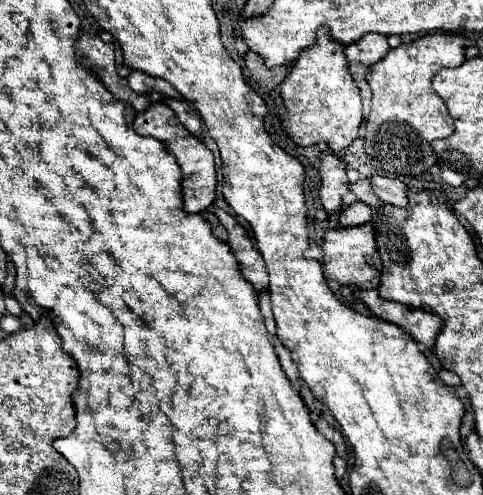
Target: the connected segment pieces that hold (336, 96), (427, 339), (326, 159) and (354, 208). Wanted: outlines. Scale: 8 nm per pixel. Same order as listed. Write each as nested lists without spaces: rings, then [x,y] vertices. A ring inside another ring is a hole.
[[[321,31],[317,47],[303,51],[297,63],[291,65],[287,79],[281,83],[281,97],[287,109],[287,113],[281,117],[281,129],[297,145],[307,147],[325,143],[325,149],[341,151],[355,141],[363,123],[359,89],[349,75],[343,47],[337,47],[337,43],[329,39],[327,31]]]
[[[359,289],[357,297],[365,301],[365,305],[369,307],[369,311],[373,315],[377,315],[383,321],[389,321],[389,323],[403,327],[417,343],[425,345],[427,349],[433,347],[435,337],[439,335],[439,331],[443,327],[443,319],[439,315],[423,311],[423,309],[409,307],[409,305],[403,305],[403,303],[381,299],[375,289],[371,289],[371,291]]]
[[[323,153],[321,165],[319,165],[319,175],[321,175],[321,185],[319,185],[319,201],[327,215],[333,215],[335,211],[341,209],[341,199],[349,191],[349,179],[345,175],[345,163],[331,153]]]
[[[359,201],[345,207],[339,215],[339,227],[359,227],[369,221],[371,221],[371,209]]]

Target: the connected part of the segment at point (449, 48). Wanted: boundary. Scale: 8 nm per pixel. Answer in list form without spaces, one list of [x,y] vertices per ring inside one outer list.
[[[425,35],[417,41],[409,41],[395,49],[389,49],[389,53],[381,61],[369,67],[367,83],[371,85],[371,91],[373,91],[373,103],[371,103],[369,121],[365,123],[365,151],[369,157],[381,163],[381,169],[385,173],[413,177],[413,175],[421,175],[429,171],[429,167],[437,163],[437,155],[431,149],[431,141],[449,137],[455,131],[455,125],[447,111],[447,105],[435,93],[431,81],[439,69],[457,67],[463,61],[465,61],[465,37],[461,35]]]

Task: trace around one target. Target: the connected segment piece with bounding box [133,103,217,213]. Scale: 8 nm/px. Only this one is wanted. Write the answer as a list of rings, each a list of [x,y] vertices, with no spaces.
[[[153,103],[147,111],[139,113],[133,121],[133,129],[139,135],[149,135],[159,139],[161,143],[167,145],[169,151],[173,151],[173,157],[177,159],[177,165],[181,167],[183,173],[183,211],[187,213],[201,213],[205,211],[213,201],[215,201],[215,189],[217,189],[217,179],[215,179],[215,163],[213,163],[213,155],[211,151],[193,135],[189,135],[189,131],[185,131],[185,127],[181,127],[175,119],[173,109],[169,109],[165,103]]]

